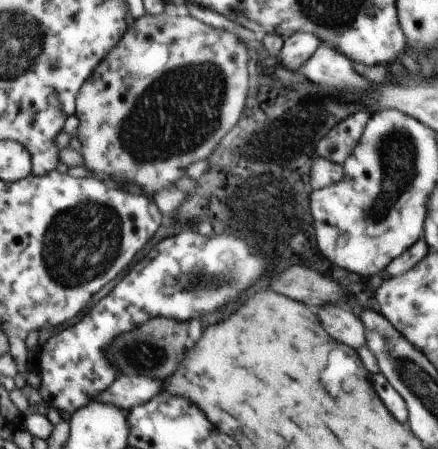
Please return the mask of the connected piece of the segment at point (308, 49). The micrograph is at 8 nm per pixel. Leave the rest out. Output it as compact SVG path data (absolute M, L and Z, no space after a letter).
M295 32L283 42L278 57L279 62L286 70L296 72L306 60L310 60L310 57L318 50L320 44L321 41L313 34Z

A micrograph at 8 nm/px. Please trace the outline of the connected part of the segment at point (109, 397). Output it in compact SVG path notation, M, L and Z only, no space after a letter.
M120 375L114 384L95 400L114 404L116 408L122 408L127 412L135 406L146 404L148 400L152 400L162 392L164 392L164 382L160 378Z

